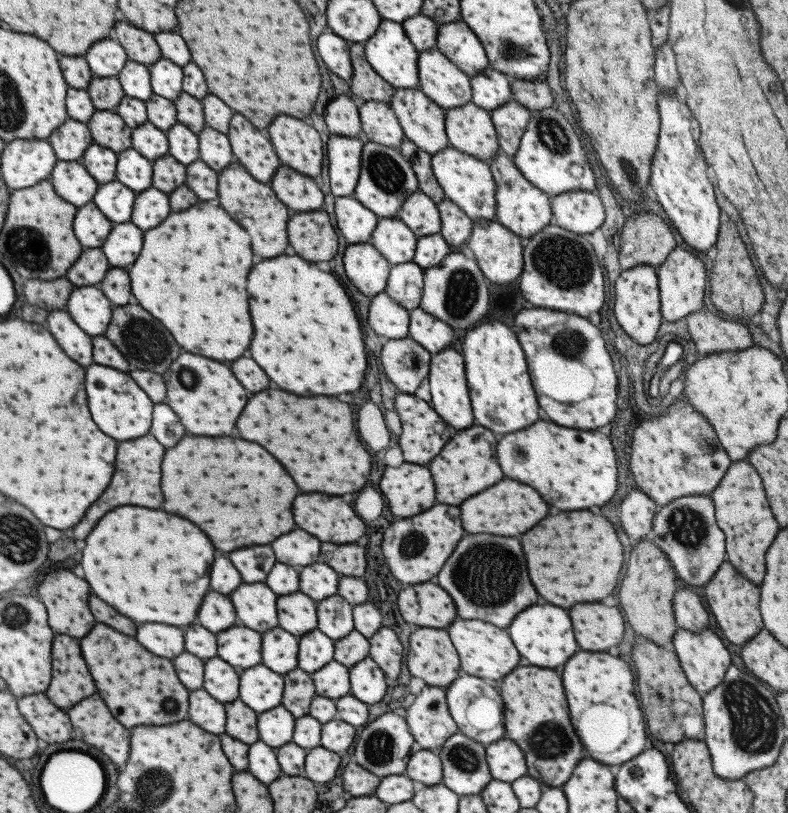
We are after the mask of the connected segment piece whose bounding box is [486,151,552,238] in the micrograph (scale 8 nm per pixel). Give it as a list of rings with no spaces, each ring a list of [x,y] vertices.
[[[501,151],[487,161],[486,165],[495,182],[495,220],[519,238],[531,238],[537,232],[543,231],[549,225],[552,214],[550,200],[544,192],[528,184],[515,169],[513,160]]]

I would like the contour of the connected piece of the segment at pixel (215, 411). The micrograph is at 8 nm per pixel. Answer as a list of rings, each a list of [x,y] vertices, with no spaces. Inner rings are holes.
[[[181,354],[163,372],[167,388],[167,402],[183,428],[195,436],[227,436],[247,402],[247,392],[233,378],[231,370],[215,360],[207,360],[197,354]]]

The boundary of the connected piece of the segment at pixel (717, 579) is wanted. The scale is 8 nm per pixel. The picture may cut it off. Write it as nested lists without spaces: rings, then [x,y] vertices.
[[[724,560],[711,579],[703,585],[703,598],[712,617],[715,618],[716,626],[719,627],[718,634],[729,642],[742,647],[745,641],[761,629],[762,620],[758,609],[759,588],[738,573],[729,561]]]

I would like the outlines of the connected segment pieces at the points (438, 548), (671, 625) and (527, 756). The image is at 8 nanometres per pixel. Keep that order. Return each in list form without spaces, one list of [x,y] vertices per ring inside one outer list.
[[[435,504],[421,514],[393,522],[383,534],[381,552],[393,578],[405,584],[419,584],[439,572],[461,536],[463,528],[459,526],[459,510],[447,504]]]
[[[639,540],[627,558],[625,578],[619,582],[617,596],[619,596],[619,610],[623,612],[625,620],[631,624],[635,634],[645,634],[645,638],[661,647],[670,647],[673,633],[677,626],[673,620],[673,606],[671,599],[678,585],[676,574],[670,560],[655,543]]]
[[[517,666],[501,680],[501,698],[505,706],[505,734],[513,740],[526,762],[526,774],[543,787],[559,787],[568,780],[575,764],[583,758],[583,748],[571,730],[561,680],[553,670],[535,666]]]

